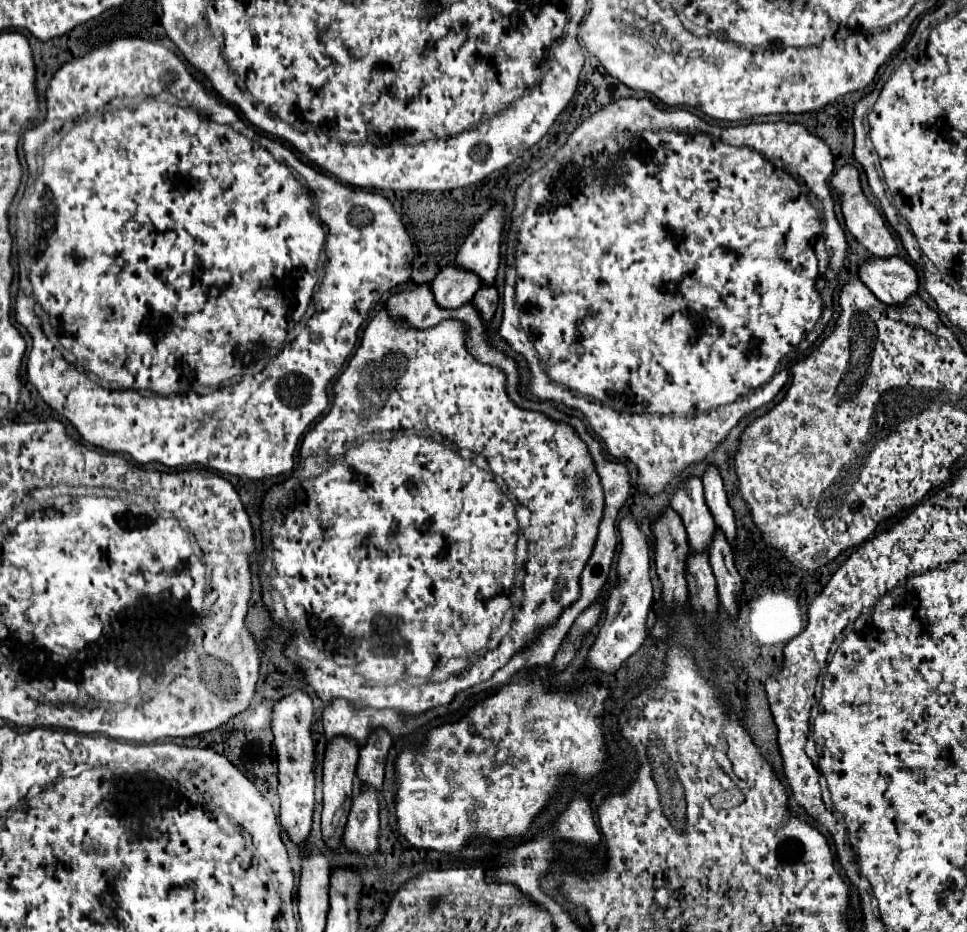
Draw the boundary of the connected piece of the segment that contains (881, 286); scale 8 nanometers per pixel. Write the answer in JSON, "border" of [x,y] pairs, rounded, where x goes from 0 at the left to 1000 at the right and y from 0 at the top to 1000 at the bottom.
{"border":[[[900,275],[896,281],[889,283],[887,296],[906,315],[906,320],[910,320],[914,326],[931,326],[939,318],[947,315],[947,311],[949,311],[949,294],[947,294],[947,290],[937,279],[933,279],[931,275],[918,275],[918,277]]]}

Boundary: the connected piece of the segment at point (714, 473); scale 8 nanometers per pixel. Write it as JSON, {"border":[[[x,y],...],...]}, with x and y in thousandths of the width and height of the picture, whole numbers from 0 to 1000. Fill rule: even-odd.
{"border":[[[738,498],[730,500],[726,517],[728,517],[728,534],[730,534],[730,541],[732,541],[734,549],[740,558],[743,567],[747,567],[753,582],[759,586],[759,577],[761,577],[759,552],[757,552],[757,545],[753,543],[753,536],[751,536],[751,526],[749,526],[749,519],[747,519],[747,511],[745,511],[745,506]]]}

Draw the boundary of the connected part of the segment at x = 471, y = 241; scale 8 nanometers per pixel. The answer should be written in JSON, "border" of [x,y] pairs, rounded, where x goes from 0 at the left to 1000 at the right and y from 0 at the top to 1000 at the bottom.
{"border":[[[521,217],[509,219],[509,223],[503,225],[488,245],[472,275],[472,285],[492,292],[501,305],[511,303],[517,283],[521,223]]]}

